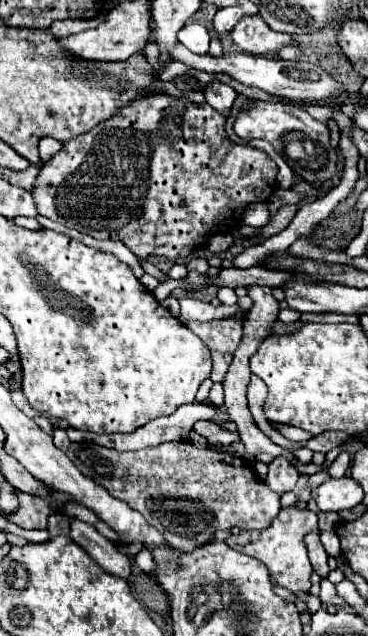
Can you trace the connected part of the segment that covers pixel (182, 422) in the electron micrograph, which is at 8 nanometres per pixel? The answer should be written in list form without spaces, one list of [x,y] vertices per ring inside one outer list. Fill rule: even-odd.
[[[193,402],[191,405],[183,405],[181,409],[177,409],[173,415],[169,417],[159,417],[155,421],[151,421],[149,425],[145,427],[139,427],[131,433],[111,433],[111,435],[95,435],[95,433],[89,433],[89,431],[75,431],[73,427],[67,427],[67,435],[71,441],[93,441],[97,445],[103,445],[103,447],[109,447],[109,449],[115,449],[115,451],[135,451],[135,449],[145,449],[145,447],[153,447],[153,445],[159,445],[163,441],[175,441],[175,439],[189,439],[189,433],[191,433],[191,427],[195,421],[199,419],[211,419],[215,415],[215,411],[205,405],[205,403]]]

